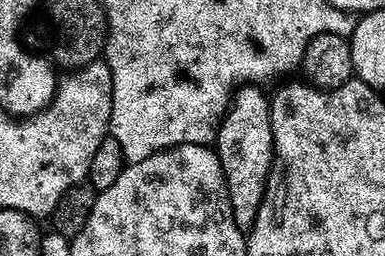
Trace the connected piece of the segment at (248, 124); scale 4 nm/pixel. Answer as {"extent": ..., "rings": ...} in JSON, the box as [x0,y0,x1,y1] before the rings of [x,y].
{"extent":[214,84,276,229],"rings":[[[256,84],[245,85],[233,97],[219,130],[216,131],[214,149],[220,158],[228,189],[228,199],[234,220],[240,229],[252,229],[258,208],[268,193],[268,183],[274,174],[276,145],[272,135],[272,107],[269,95],[263,94]]]}

